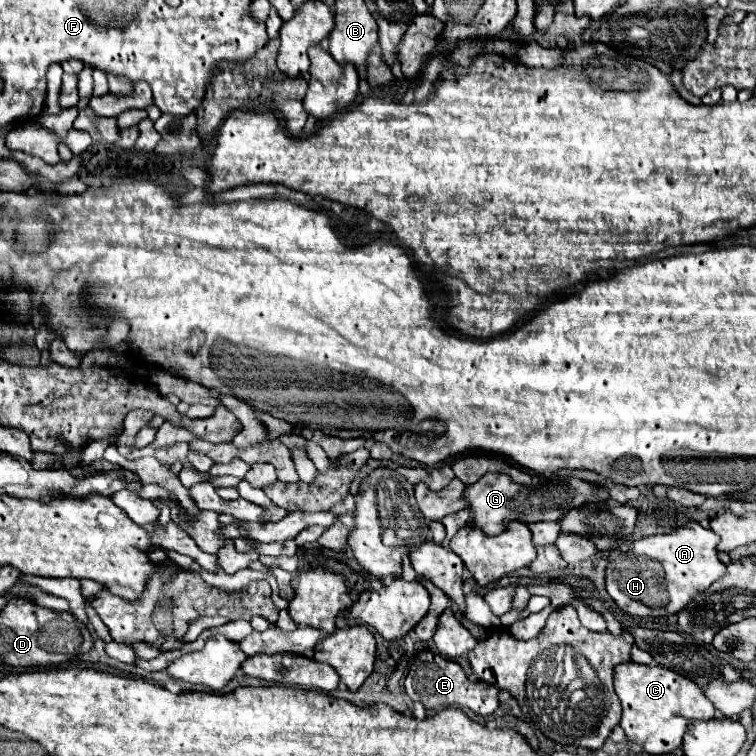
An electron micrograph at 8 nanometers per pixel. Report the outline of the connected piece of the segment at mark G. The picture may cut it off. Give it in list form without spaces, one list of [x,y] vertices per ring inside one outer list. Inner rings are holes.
[[[487,473],[463,493],[467,509],[473,511],[471,525],[487,537],[505,531],[509,521],[519,519],[519,485],[505,473]]]

